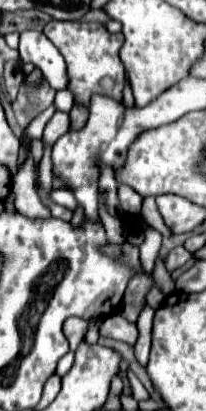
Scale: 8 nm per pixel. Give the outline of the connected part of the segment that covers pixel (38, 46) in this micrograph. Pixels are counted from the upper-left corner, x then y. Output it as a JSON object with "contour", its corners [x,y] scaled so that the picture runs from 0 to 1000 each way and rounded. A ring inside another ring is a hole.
{"contour":[[[121,75],[92,95],[92,134],[112,153],[160,153],[180,168],[131,182],[121,202],[189,212],[209,187],[257,217],[325,217],[325,163],[277,114],[199,75]],[[199,173],[209,182],[199,182]]]}

